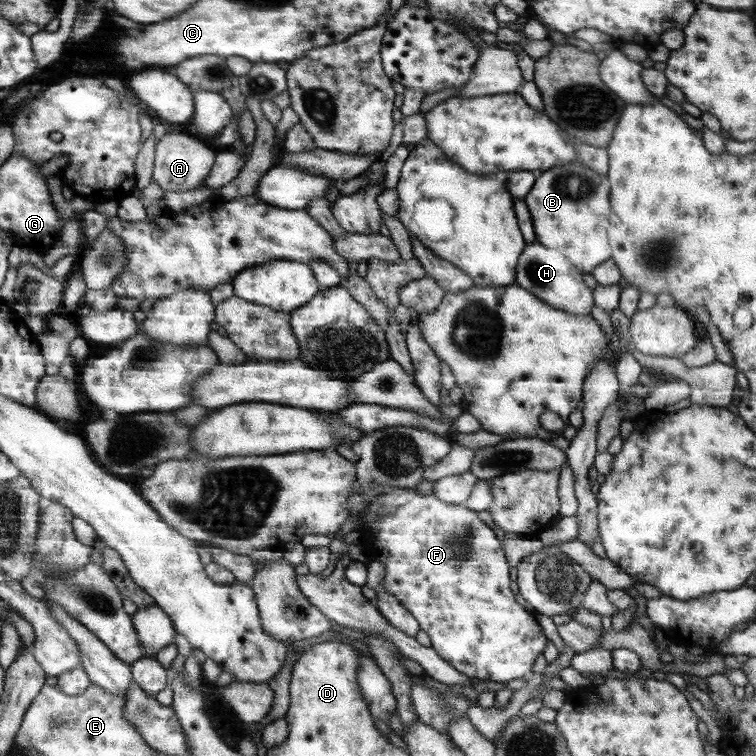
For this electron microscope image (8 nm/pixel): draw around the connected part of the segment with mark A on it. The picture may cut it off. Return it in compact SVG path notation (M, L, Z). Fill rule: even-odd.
M166 128L164 136L155 144L155 162L152 180L166 191L183 191L199 189L211 172L216 159L216 150L194 134Z

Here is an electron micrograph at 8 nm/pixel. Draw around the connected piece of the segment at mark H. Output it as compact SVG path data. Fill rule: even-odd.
M538 241L529 242L519 256L515 271L515 283L547 302L552 308L572 315L591 315L595 304L593 290L584 283L584 272L578 270L562 251L546 248Z

